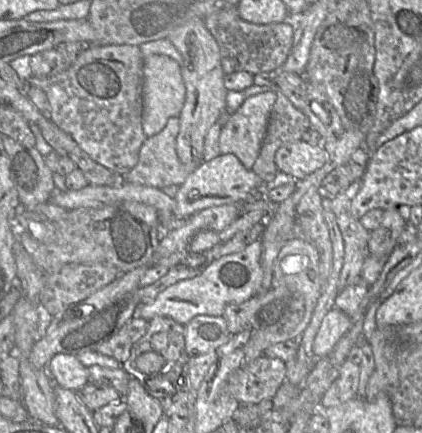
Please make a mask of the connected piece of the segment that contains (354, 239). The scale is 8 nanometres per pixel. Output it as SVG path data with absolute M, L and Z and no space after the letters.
M353 181L344 192L331 197L330 207L341 231L345 250L338 292L359 280L363 263L369 255L370 232L351 213L351 201L358 193L361 181Z

